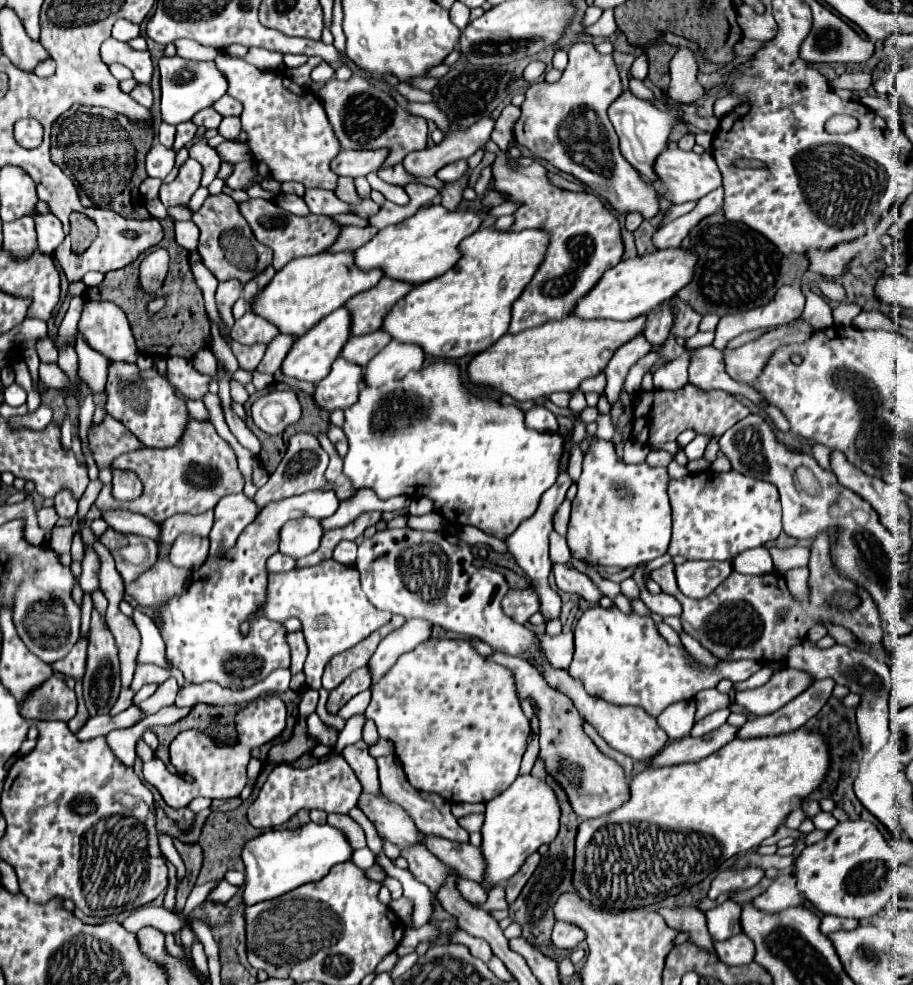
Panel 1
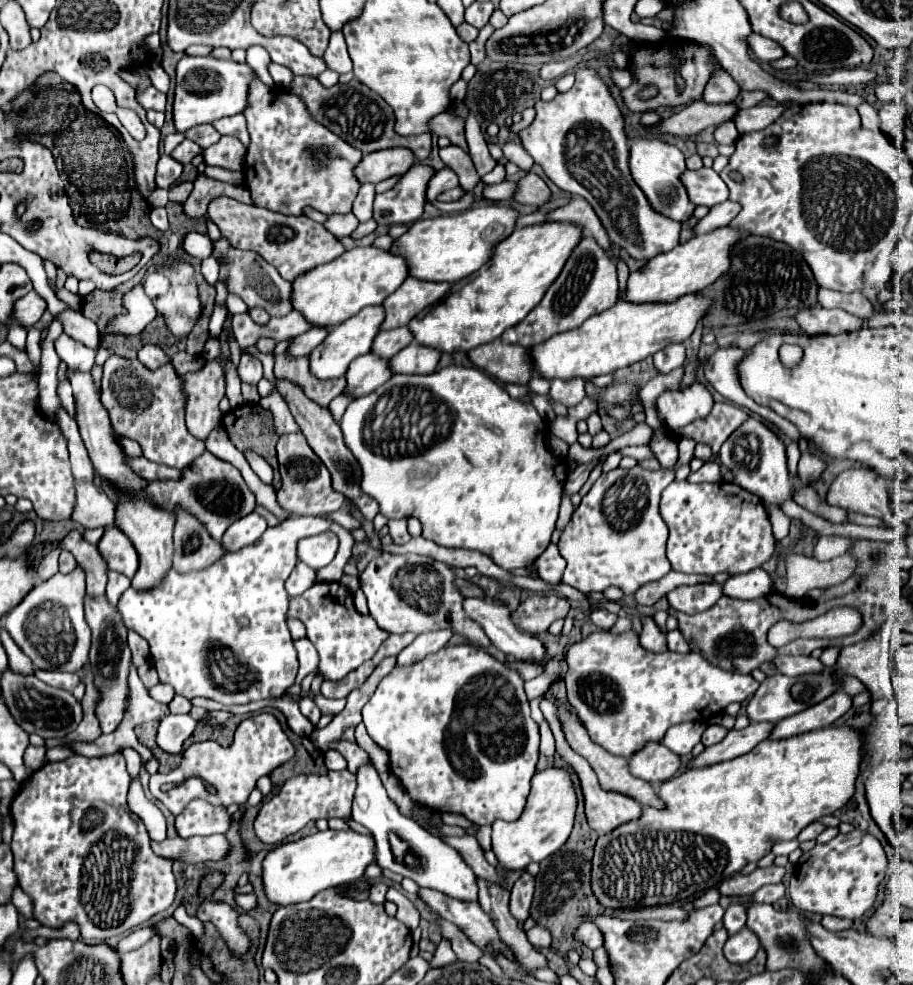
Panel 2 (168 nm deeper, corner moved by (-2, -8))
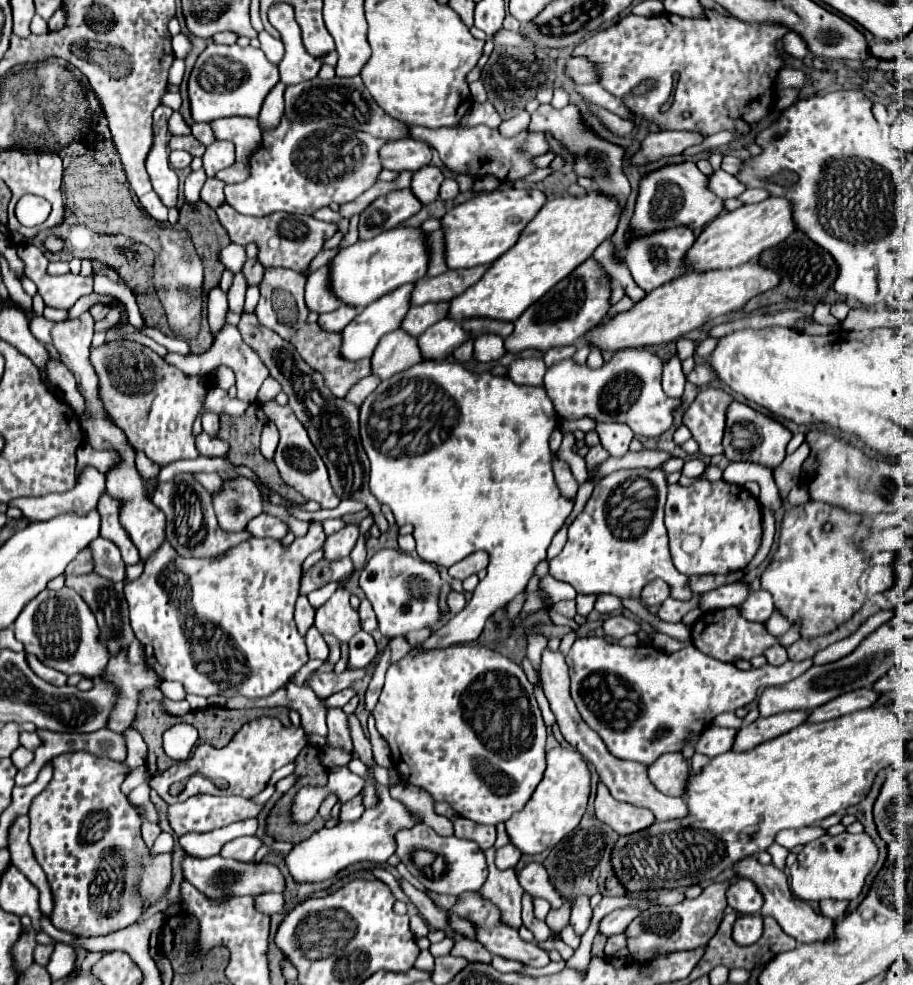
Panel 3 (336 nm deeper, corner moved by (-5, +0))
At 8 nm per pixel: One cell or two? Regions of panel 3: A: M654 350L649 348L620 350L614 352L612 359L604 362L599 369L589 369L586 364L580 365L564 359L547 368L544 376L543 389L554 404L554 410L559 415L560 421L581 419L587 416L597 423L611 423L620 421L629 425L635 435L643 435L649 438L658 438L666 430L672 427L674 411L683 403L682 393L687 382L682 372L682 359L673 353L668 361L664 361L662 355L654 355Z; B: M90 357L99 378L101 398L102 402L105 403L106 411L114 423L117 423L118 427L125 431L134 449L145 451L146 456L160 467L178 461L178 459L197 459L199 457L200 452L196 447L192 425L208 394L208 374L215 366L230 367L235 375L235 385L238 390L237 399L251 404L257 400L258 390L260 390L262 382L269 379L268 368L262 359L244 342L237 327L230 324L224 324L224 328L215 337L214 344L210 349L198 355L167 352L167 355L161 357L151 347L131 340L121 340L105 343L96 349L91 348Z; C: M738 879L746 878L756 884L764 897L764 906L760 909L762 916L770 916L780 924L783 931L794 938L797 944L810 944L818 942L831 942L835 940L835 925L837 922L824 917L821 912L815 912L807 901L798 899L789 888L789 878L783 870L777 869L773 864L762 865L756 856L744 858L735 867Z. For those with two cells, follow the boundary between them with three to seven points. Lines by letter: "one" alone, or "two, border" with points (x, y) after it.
A: two, border (664, 361), (660, 379), (661, 387), (670, 396), (682, 398)
B: two, border (163, 357), (166, 362), (188, 374), (205, 373), (207, 375)
C: one

